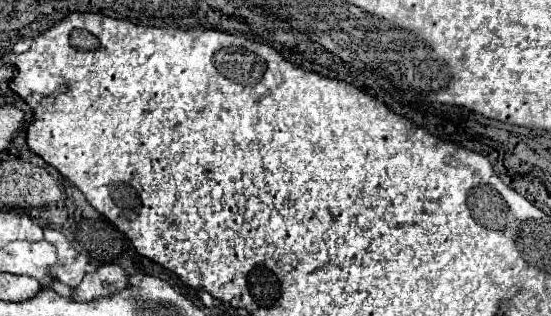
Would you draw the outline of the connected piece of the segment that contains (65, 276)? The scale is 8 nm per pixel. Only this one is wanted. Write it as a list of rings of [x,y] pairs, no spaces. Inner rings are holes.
[[[45,228],[45,240],[49,240],[57,248],[57,254],[59,254],[59,260],[61,260],[61,266],[57,266],[53,270],[55,278],[61,280],[67,286],[73,286],[73,288],[79,286],[79,282],[87,274],[89,258],[83,252],[75,250],[73,244],[59,230]]]

